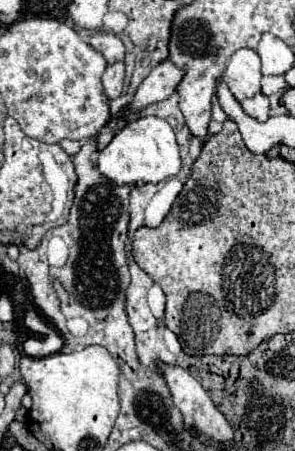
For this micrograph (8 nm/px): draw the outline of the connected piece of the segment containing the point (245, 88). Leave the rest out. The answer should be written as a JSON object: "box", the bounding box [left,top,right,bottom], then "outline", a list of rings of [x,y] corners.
{"box":[223,48,261,102],"outline":[[[249,48],[237,50],[227,62],[227,70],[223,74],[223,80],[229,86],[231,94],[239,102],[261,92],[261,60],[259,60],[259,54],[255,50],[249,50]]]}

